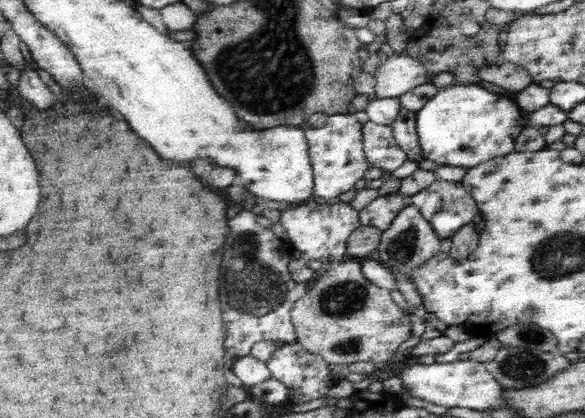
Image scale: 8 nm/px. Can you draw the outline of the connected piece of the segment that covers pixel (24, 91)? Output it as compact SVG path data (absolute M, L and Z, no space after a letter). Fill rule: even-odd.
M25 54L25 62L18 69L20 71L20 80L18 80L17 90L20 95L37 108L50 108L55 102L53 92L40 79L34 63L27 54Z

